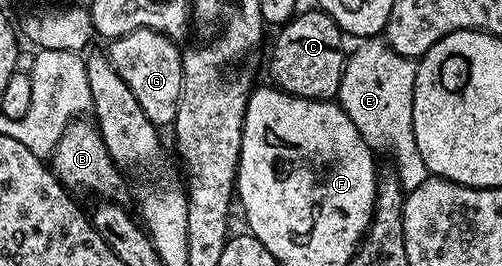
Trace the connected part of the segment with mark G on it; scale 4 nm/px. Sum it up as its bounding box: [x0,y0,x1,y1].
[108,28,182,126]

